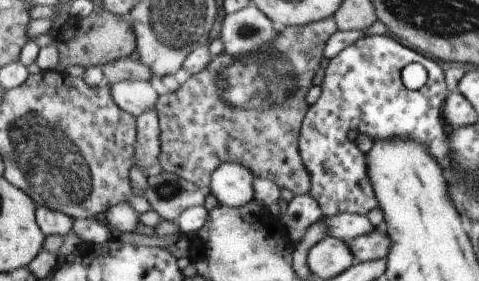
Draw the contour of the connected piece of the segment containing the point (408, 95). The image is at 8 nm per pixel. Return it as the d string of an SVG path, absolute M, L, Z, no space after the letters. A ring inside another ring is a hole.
M366 36L358 38L329 59L319 88L318 100L308 105L307 114L304 114L302 128L299 130L298 150L300 162L303 162L304 170L307 170L311 182L307 194L316 202L324 219L337 213L366 215L379 206L378 197L367 172L367 155L360 152L354 141L348 138L350 130L354 130L358 135L364 134L372 141L392 137L398 140L416 140L428 150L428 154L434 158L441 171L452 170L452 160L446 148L446 134L442 132L442 120L440 120L440 108L448 92L444 86L442 70L434 60L428 60L412 52L410 48L392 40L390 36ZM411 63L420 64L427 73L426 83L416 91L407 90L401 84L400 72L406 64Z

